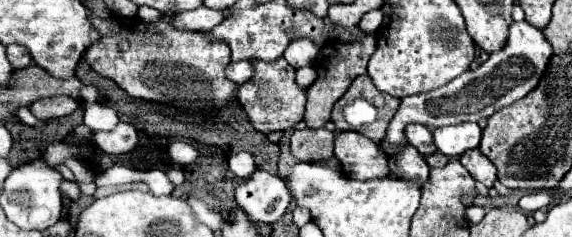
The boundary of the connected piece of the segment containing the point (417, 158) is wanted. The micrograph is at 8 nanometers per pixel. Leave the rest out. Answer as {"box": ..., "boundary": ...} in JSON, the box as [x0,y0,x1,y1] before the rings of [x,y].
{"box":[395,145,431,187],"boundary":[[[405,145],[405,149],[395,157],[395,169],[399,173],[399,179],[407,179],[419,187],[427,181],[431,171],[425,163],[425,157],[411,145]]]}

